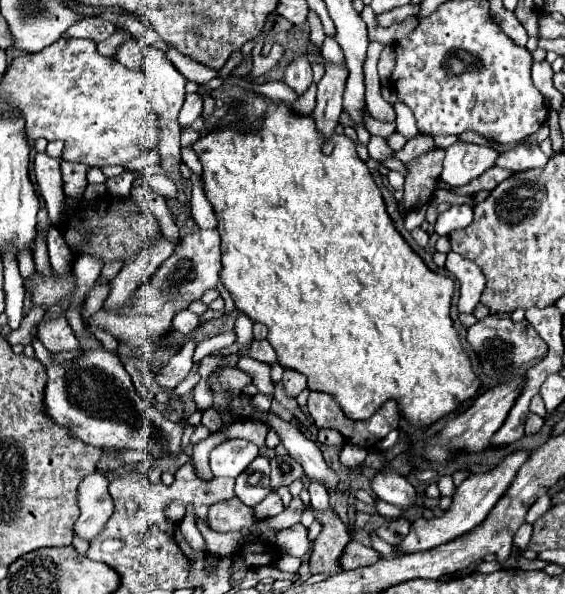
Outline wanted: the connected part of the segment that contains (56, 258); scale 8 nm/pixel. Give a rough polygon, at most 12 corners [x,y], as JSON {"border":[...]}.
{"border":[[61,230],[47,232],[49,258],[55,274],[67,274],[73,254],[61,240]]}

